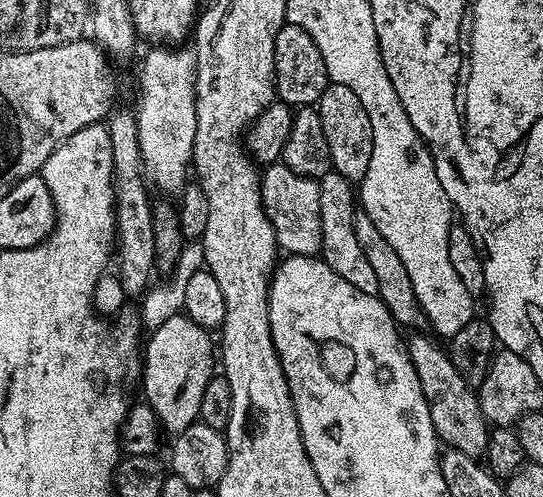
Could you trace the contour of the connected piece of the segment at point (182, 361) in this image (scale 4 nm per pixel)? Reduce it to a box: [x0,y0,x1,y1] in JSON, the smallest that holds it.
[143,312,215,436]

